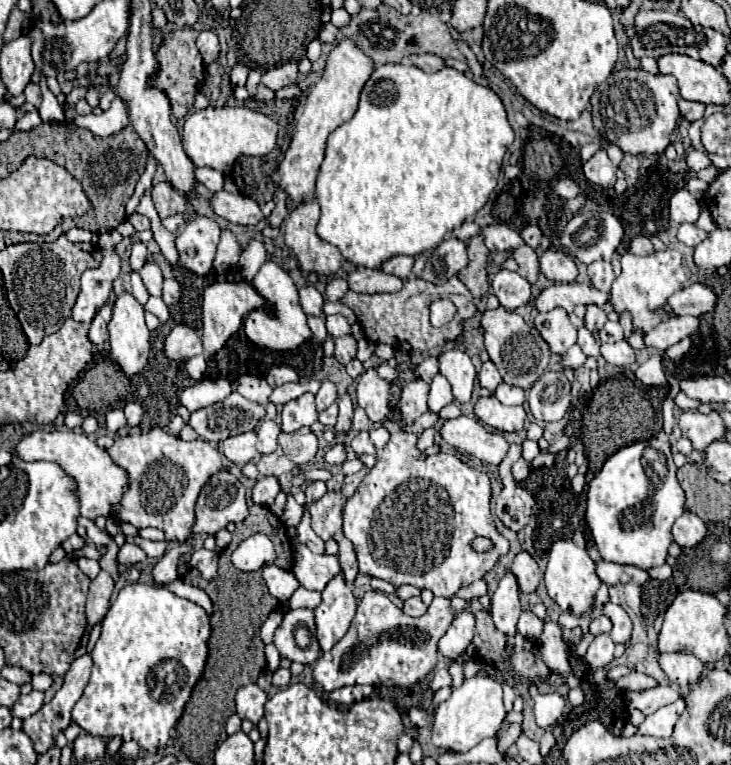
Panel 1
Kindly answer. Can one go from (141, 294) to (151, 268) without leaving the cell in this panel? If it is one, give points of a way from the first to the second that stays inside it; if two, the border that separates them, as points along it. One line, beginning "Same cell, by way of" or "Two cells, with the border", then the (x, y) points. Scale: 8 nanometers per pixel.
Two cells, with the border (139, 272), (144, 287), (146, 287), (148, 293), (151, 296)

